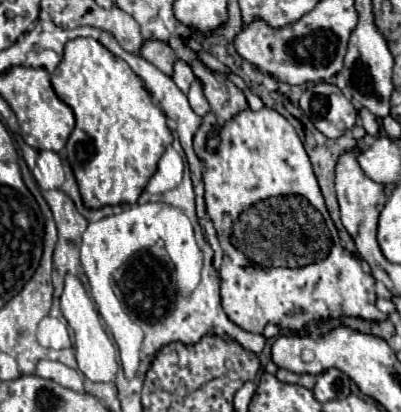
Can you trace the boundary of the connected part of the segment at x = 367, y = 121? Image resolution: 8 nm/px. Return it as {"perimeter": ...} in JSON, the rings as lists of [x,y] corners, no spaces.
{"perimeter":[[[360,108],[358,116],[362,118],[362,126],[364,126],[364,130],[368,132],[368,136],[376,138],[376,136],[378,136],[378,132],[380,132],[380,124],[378,124],[378,118],[376,118],[372,112],[366,112],[366,108]]]}

